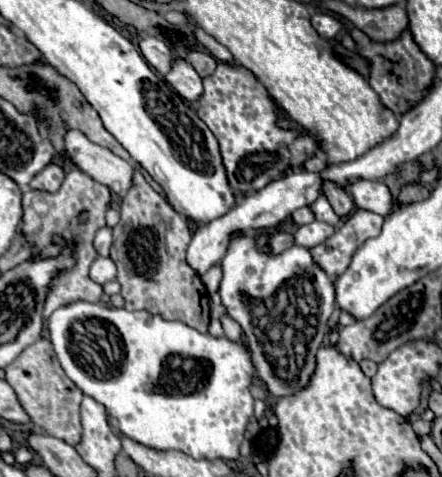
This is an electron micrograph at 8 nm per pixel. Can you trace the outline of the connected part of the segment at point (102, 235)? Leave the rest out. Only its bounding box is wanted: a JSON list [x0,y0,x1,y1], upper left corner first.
[94,228,112,254]

